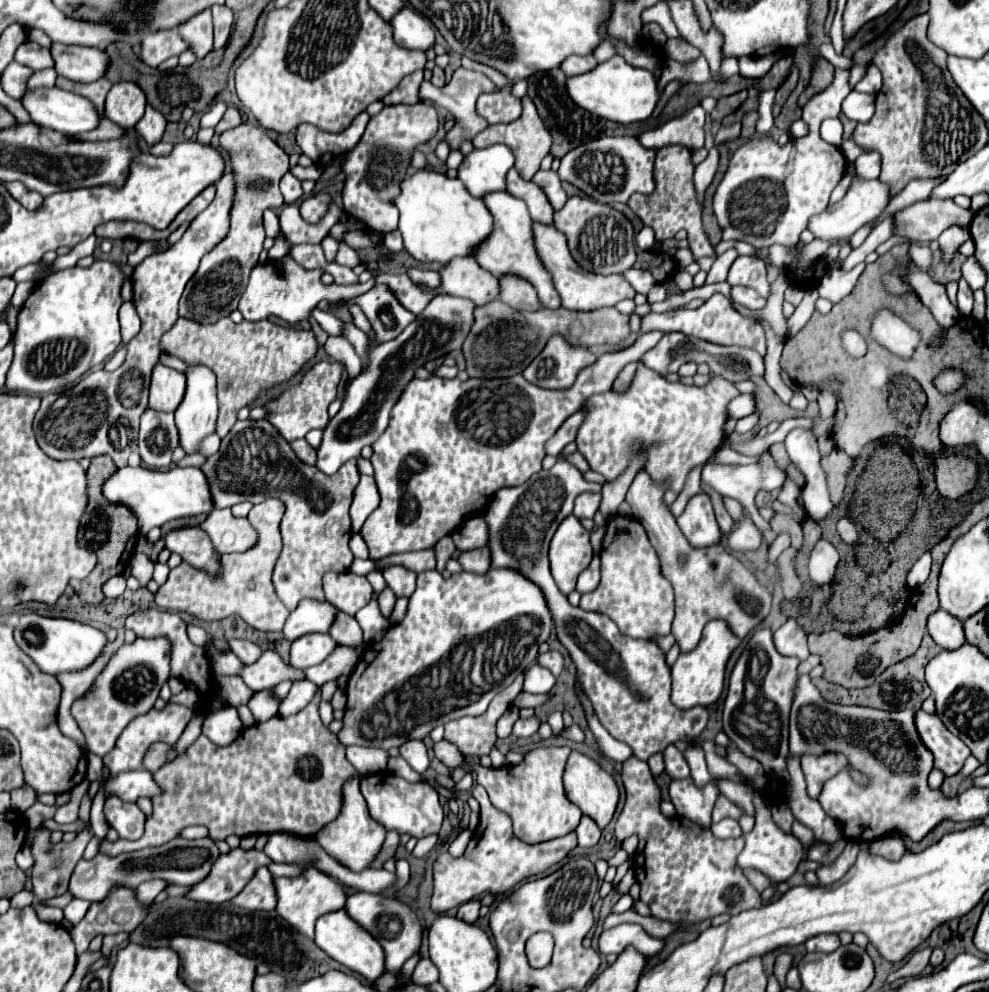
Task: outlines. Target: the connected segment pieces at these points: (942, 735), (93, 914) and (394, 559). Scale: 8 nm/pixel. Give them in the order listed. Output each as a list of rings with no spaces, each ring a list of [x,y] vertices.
[[[918,709],[914,723],[924,747],[934,755],[934,769],[940,769],[944,775],[956,775],[970,755],[970,749],[962,739],[952,735],[936,713]]]
[[[116,885],[108,891],[106,899],[102,901],[96,901],[90,905],[86,917],[74,925],[74,929],[70,931],[72,939],[76,948],[76,955],[82,955],[90,941],[96,937],[96,935],[108,935],[108,933],[118,933],[118,931],[126,931],[126,933],[132,933],[148,915],[152,905],[142,905],[138,899],[136,899],[136,891],[134,889],[128,889],[128,887],[122,887],[122,885]]]
[[[430,547],[430,549],[422,549],[422,551],[412,551],[412,553],[390,555],[386,559],[376,561],[376,563],[378,563],[380,571],[390,567],[390,565],[404,565],[406,569],[422,573],[426,569],[434,569],[436,567],[436,555],[434,555],[434,547]]]

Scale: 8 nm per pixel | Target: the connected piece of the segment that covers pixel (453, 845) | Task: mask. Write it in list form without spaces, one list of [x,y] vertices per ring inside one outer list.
[[[465,829],[459,833],[459,835],[450,843],[449,853],[453,857],[460,857],[464,854],[466,847],[470,839],[472,838],[472,833],[468,829]]]

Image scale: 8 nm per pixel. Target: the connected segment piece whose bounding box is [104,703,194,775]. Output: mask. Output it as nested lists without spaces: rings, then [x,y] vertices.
[[[166,703],[166,707],[162,711],[150,709],[146,715],[138,715],[136,719],[132,719],[128,723],[128,727],[122,731],[122,735],[116,741],[116,747],[106,753],[104,763],[110,769],[110,775],[116,775],[120,771],[134,771],[134,769],[142,769],[142,757],[146,753],[146,749],[150,747],[150,743],[156,741],[164,741],[168,745],[176,745],[176,741],[180,739],[182,731],[186,729],[186,725],[190,723],[194,711],[184,707],[184,705],[176,705],[176,703]]]

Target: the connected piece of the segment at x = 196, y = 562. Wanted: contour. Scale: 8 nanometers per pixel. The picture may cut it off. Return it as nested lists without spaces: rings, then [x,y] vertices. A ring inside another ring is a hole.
[[[190,525],[190,527],[174,529],[162,535],[162,541],[168,551],[178,553],[192,567],[206,567],[210,573],[214,573],[216,551],[212,551],[210,539],[206,539],[206,533],[200,527]]]

